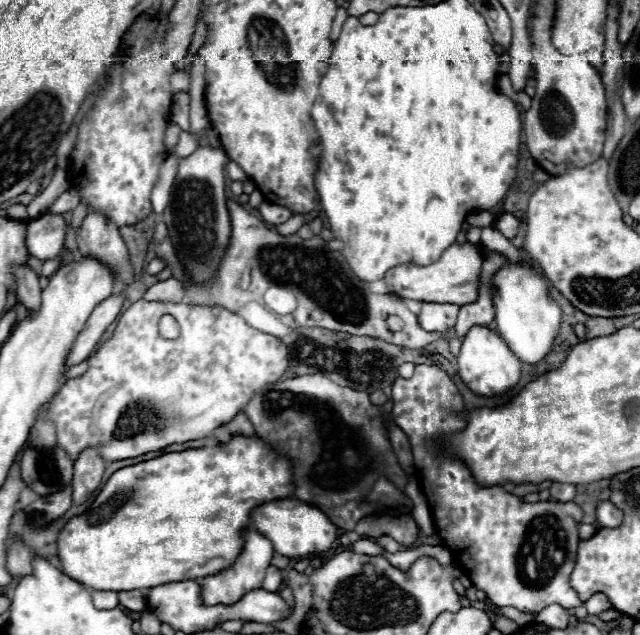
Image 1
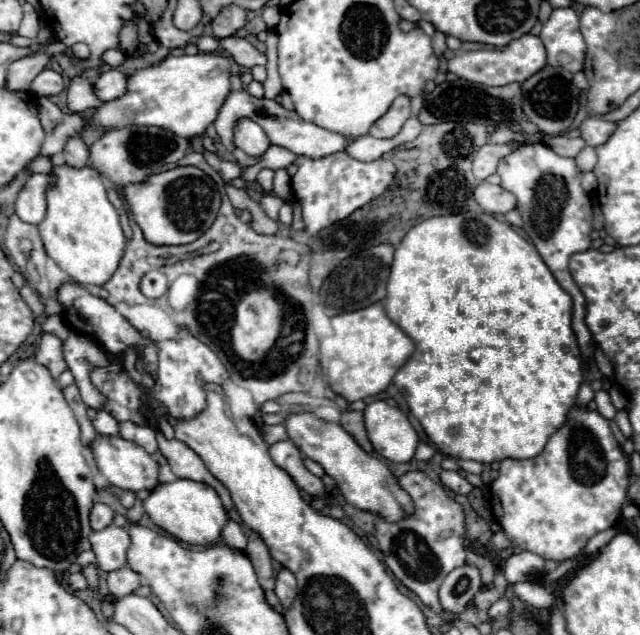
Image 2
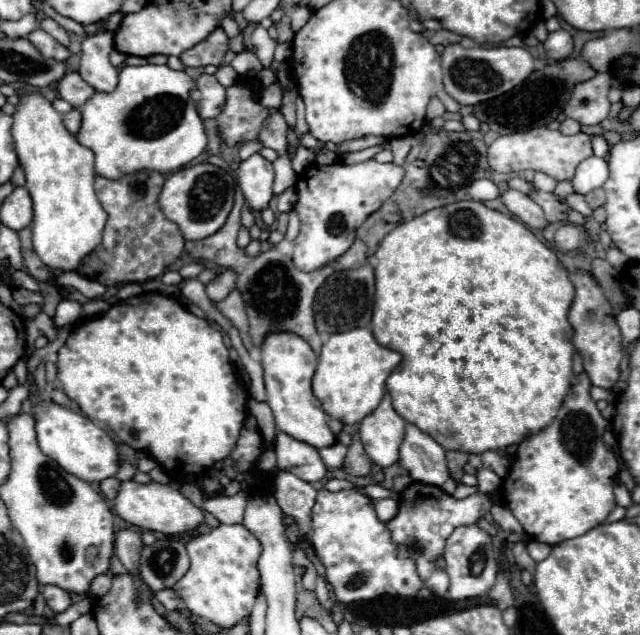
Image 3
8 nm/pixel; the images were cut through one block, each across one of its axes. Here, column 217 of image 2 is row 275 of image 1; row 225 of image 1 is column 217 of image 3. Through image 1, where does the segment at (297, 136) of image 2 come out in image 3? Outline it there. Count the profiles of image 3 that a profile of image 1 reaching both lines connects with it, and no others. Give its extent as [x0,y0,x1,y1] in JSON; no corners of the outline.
[190,74,226,118]

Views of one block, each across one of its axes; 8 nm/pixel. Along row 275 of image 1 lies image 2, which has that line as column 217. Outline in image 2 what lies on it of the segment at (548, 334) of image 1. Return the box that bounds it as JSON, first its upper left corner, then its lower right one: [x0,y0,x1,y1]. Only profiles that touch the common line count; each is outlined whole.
[142,480,228,546]

